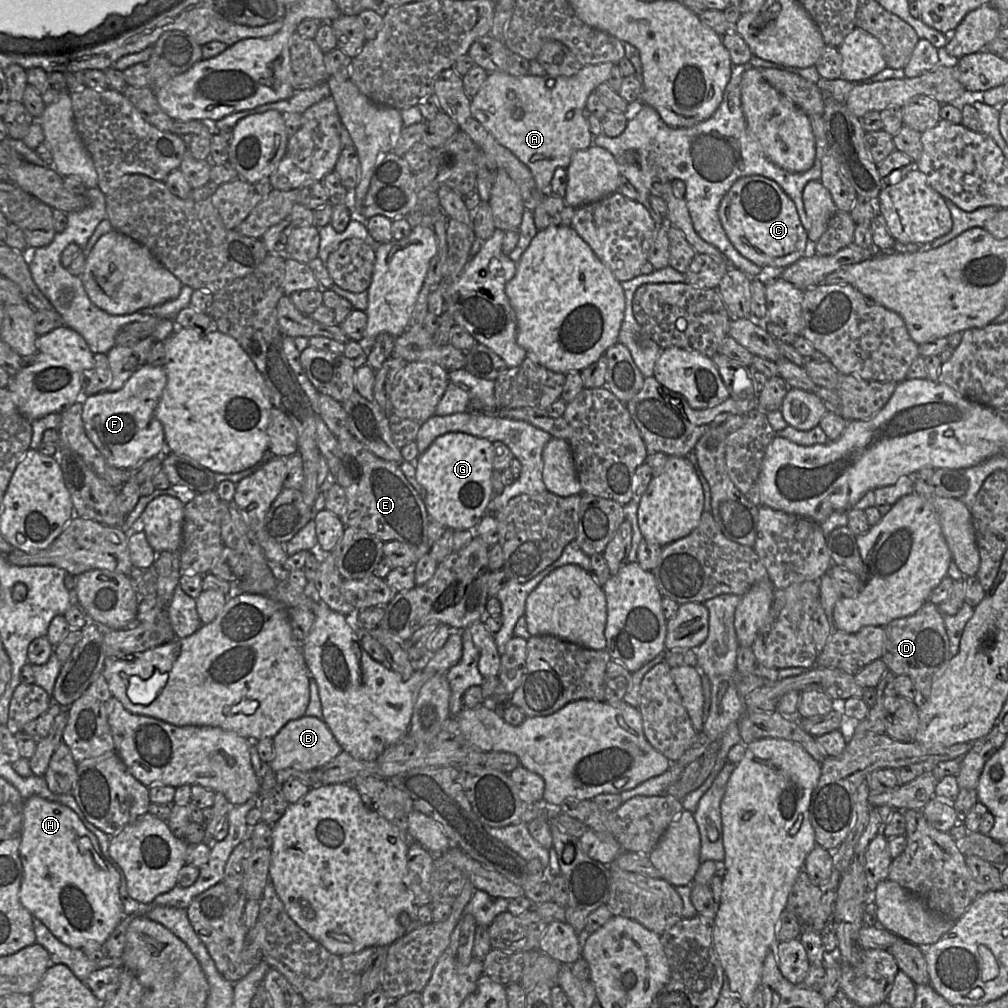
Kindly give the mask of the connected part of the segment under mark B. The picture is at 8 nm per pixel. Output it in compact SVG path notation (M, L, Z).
M302 716L290 720L273 737L274 758L268 766L278 772L287 768L299 771L319 769L332 761L343 750L324 721L317 717Z

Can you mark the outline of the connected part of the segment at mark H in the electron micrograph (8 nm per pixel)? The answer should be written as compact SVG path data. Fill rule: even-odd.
M40 796L26 799L19 855L23 874L18 897L22 906L69 947L82 949L88 942L102 945L124 916L119 896L120 874L110 858L103 855L96 836L85 828L75 812Z

